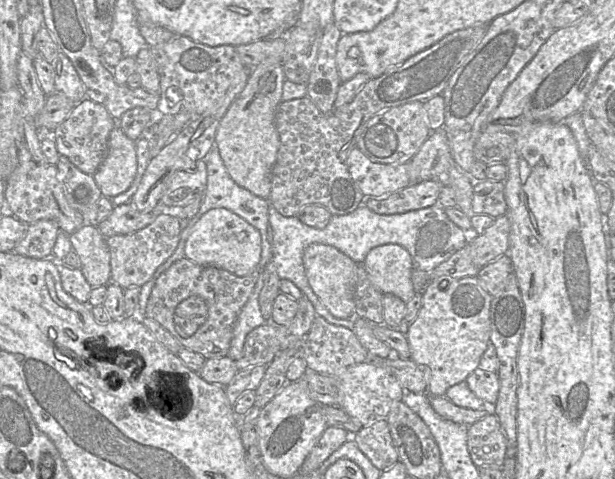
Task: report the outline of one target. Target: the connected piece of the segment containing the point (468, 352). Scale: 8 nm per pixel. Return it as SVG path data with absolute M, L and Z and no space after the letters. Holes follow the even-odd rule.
M470 276L461 279L453 279L451 277L438 277L429 281L426 288L422 293L422 305L417 314L415 320L409 324L409 329L406 334L406 338L410 347L410 359L421 367L428 368L428 387L427 393L431 396L445 396L446 391L451 386L463 382L466 378L479 366L480 359L486 350L488 344L490 343L490 303L492 296L487 292L484 285L478 276ZM440 281L448 281L449 285L445 289L440 288Z

